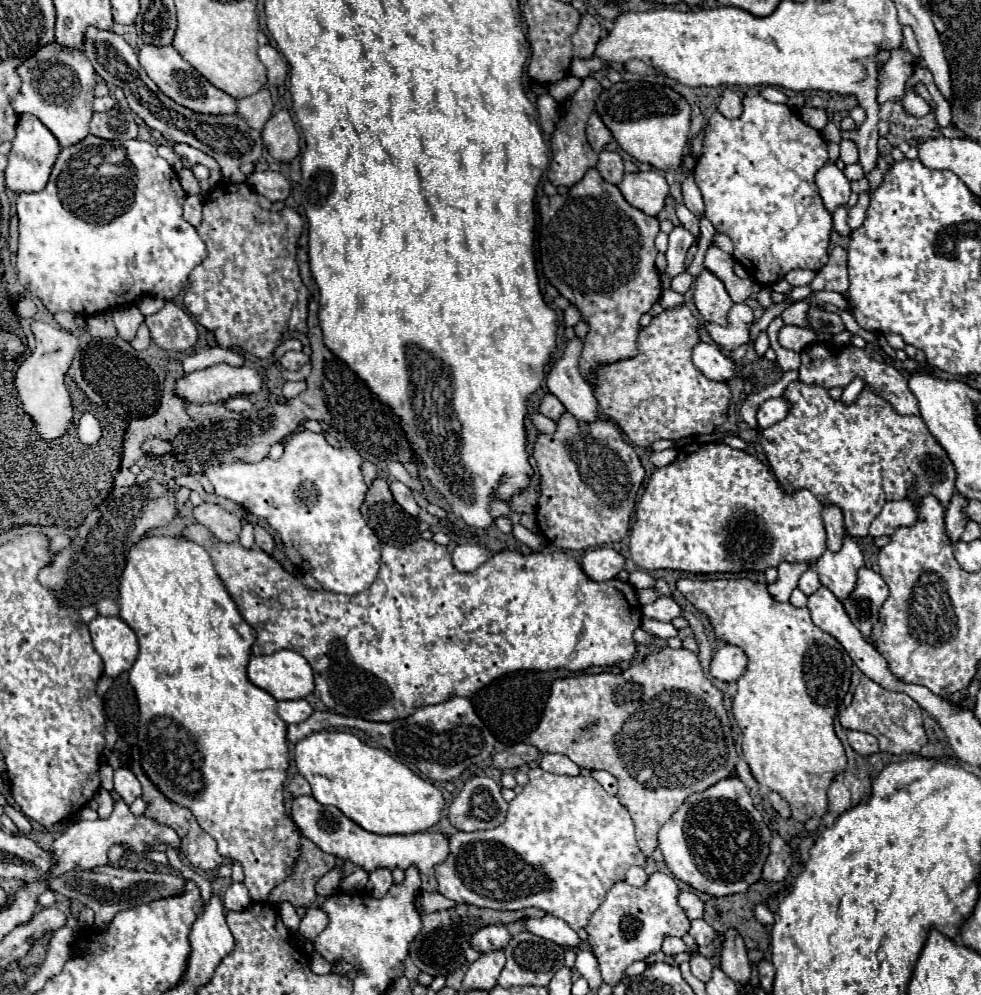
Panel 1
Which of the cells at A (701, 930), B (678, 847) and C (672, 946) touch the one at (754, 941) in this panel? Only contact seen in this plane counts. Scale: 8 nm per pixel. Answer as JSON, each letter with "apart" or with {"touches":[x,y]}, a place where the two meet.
{"A":{"touches":[709,925]},"B":{"touches":[734,893]},"C":"apart"}

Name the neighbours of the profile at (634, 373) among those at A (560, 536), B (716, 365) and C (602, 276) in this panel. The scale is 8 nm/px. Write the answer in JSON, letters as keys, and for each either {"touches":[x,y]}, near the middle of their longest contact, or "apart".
{"A":{"touches":[621,430]},"B":{"touches":[699,369]},"C":{"touches":[619,360]}}

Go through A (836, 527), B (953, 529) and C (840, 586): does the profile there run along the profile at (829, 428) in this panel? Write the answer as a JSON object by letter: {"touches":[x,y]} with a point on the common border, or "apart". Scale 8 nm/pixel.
{"A":{"touches":[841,511]},"B":{"touches":[951,500]},"C":{"touches":[851,536]}}

